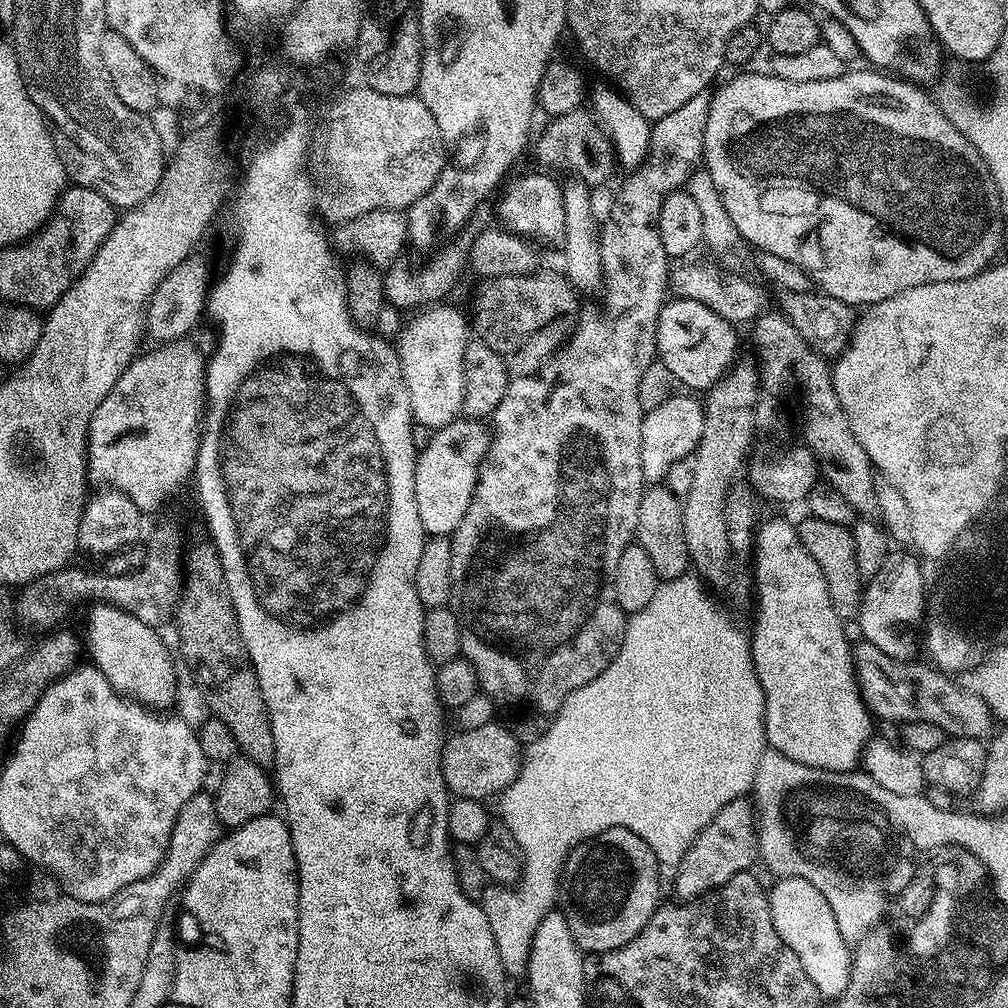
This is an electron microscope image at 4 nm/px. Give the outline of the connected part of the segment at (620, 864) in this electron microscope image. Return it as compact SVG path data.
M611 828L602 834L591 836L568 853L562 873L562 911L570 926L570 934L574 934L581 952L595 954L618 950L618 946L626 946L626 942L639 934L642 926L650 922L662 903L660 871L662 865L656 859L654 850L650 850L648 843L638 838L638 834L625 828Z

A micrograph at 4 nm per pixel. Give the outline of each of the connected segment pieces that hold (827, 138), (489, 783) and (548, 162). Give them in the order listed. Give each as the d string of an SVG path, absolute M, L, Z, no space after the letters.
M752 70L741 71L744 72L741 76L736 76L733 80L726 81L717 92L713 91L711 93L710 110L706 114L706 134L704 135L704 159L702 164L710 174L714 186L718 186L718 194L722 198L722 206L726 206L726 214L730 214L730 219L734 221L734 226L738 226L738 234L742 234L744 241L751 245L753 249L760 252L778 254L778 258L786 258L786 262L794 262L794 266L798 266L803 272L808 273L812 277L813 285L823 295L830 298L838 298L842 302L853 306L859 306L859 304L871 306L882 302L886 298L894 298L894 294L902 294L902 290L914 290L914 286L926 286L930 282L954 282L962 278L970 278L974 274L983 272L985 268L989 267L999 257L996 255L999 254L1000 243L1004 240L1006 213L1002 210L998 186L994 182L994 178L990 174L982 154L978 154L978 150L974 150L971 142L952 125L950 118L946 118L943 107L939 103L936 105L924 93L927 91L921 85L912 84L909 80L901 80L899 76L893 76L883 70L867 70L868 72L845 70L838 78L828 78L826 82L786 82L786 78L778 78L767 71L764 71L765 73L748 71Z
M493 722L482 726L479 730L456 730L444 741L442 750L442 778L446 782L449 793L462 800L478 800L499 797L514 782L520 773L522 744L517 740L512 729L503 723Z
M583 107L574 109L570 114L549 119L548 125L540 132L540 137L535 137L534 148L536 144L536 160L541 164L539 166L544 170L550 168L568 167L572 171L573 177L579 178L589 186L600 186L605 183L604 180L614 168L614 156L610 151L609 141L606 139L600 125L596 123L591 111Z

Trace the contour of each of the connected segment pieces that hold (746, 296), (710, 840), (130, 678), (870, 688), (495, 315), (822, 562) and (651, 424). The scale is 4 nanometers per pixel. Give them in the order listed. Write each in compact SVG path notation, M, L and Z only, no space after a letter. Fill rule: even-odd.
M680 262L671 269L669 275L669 289L673 297L682 300L693 300L700 302L714 314L726 318L733 326L751 325L765 312L769 311L768 304L769 289L763 283L755 284L752 280L746 280L746 276L736 272L726 272L715 263L688 264L692 262Z
M741 798L722 806L722 810L714 814L710 826L702 829L690 850L686 850L682 862L675 865L676 892L680 895L677 897L684 902L698 900L730 882L734 874L749 871L757 860L756 810L751 799Z
M93 603L88 610L88 625L84 628L84 636L82 632L82 640L86 652L92 655L91 663L99 668L110 686L114 686L121 696L137 700L147 708L171 709L175 702L174 656L172 652L168 653L163 638L159 636L161 633L113 604Z
M860 642L857 648L855 645L851 649L850 663L852 669L856 671L858 694L864 699L865 709L871 712L873 717L880 719L881 716L884 720L897 720L897 725L900 726L910 722L934 722L934 726L941 728L945 737L948 738L961 736L962 738L984 740L993 735L994 717L986 706L986 702L982 702L982 698L978 698L978 694L966 690L963 683L956 681L955 684L952 681L955 679L951 675L937 670L931 663L901 662L890 658L890 654L882 654L882 650L878 650L878 646L867 642Z
M540 270L531 276L490 276L479 283L470 311L475 339L502 358L509 377L534 375L572 335L578 319L576 290L560 270Z
M810 515L803 517L800 525L795 525L794 535L800 539L800 546L808 553L809 560L822 570L824 590L830 594L832 611L841 621L855 621L860 615L860 603L864 597L865 581L858 574L858 562L854 559L854 538L851 528L837 526L834 522L824 522L822 518Z
M673 394L654 410L644 413L642 422L642 474L649 485L656 486L679 460L687 461L702 438L704 405L695 395Z

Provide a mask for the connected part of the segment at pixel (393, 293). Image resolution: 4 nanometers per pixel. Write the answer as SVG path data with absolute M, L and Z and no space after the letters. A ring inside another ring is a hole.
M485 202L479 204L468 217L463 231L459 233L458 238L443 245L435 254L429 255L428 260L421 266L417 272L411 272L403 262L387 269L383 273L384 278L384 299L389 305L396 308L416 308L421 306L432 306L437 302L443 301L444 296L452 288L452 279L460 272L466 262L466 246L474 242L474 238L483 228L489 227L494 220L494 208L491 203Z

